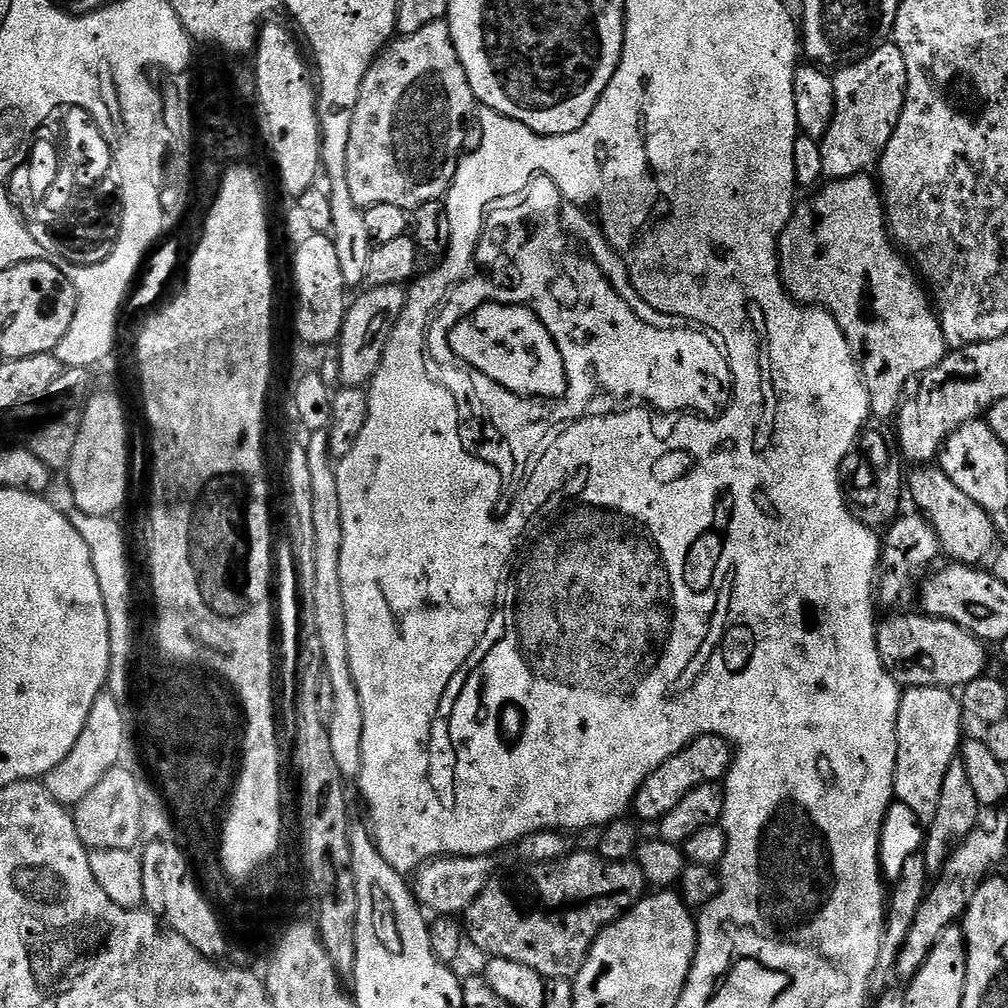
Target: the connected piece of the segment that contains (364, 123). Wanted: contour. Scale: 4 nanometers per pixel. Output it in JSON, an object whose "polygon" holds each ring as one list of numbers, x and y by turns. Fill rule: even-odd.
{"polygon":[[444,20,430,22,418,30,418,34,400,36,393,39,388,47,372,61,370,70,366,70,366,78,362,78,362,86,358,94,358,106,354,106,354,126,350,126,350,147,346,149,346,178,350,182,350,194,354,198,357,208,370,206,402,206,415,210,426,206,426,202,444,200,450,186,454,182,454,174,460,165,460,157,464,148,464,127,468,124,468,116,475,117,478,112,478,101,474,90,470,90,470,82,466,78,466,70,458,58,458,50,452,41,452,35]]}

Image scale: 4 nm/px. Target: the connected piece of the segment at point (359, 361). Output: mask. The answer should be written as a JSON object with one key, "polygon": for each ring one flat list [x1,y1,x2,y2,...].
{"polygon":[[401,286,365,287,360,294,357,300,353,299,349,303,348,311,344,313,344,325,338,341,340,384,350,388,364,388,371,385,384,357,388,339,396,329,406,299,405,289]]}

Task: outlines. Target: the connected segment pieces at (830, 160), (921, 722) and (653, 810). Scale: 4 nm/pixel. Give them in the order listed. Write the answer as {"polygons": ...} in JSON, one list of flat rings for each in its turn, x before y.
{"polygons":[[[884,42,880,47,872,49,869,56,864,59,841,67,832,76,832,81,834,82,834,118,830,122,828,133,819,140,822,150,822,170,829,181,845,180,851,176,867,173,868,167,871,164,873,167,886,150,898,126,898,118,902,114,904,105,904,95,908,89,906,58,902,58,902,50,898,50,894,42]],[[914,687,905,689,900,697,898,726,896,727,896,741,898,742,898,754,896,755,895,790,893,795,897,801,909,806,916,816,924,824,929,824,938,812,938,801,942,794,943,779,951,764,955,763,959,755,959,748,964,734,962,734,962,722,964,723,963,708,959,697,947,688,938,687]],[[698,736,687,741,681,752,669,755,661,764,655,765,652,772,640,784,640,789,634,792,634,812,641,821,658,822,690,794,690,790,698,790,703,784,720,784,723,776,734,768,734,749,721,736]]]}

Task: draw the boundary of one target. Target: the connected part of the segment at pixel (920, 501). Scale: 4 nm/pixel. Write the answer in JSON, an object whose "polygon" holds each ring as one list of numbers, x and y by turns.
{"polygon":[[916,466,906,476,906,492,916,503,915,511,936,531,943,555,957,564,983,565,983,560,997,551,996,524,993,513,982,510,974,498,966,498,939,466]]}

